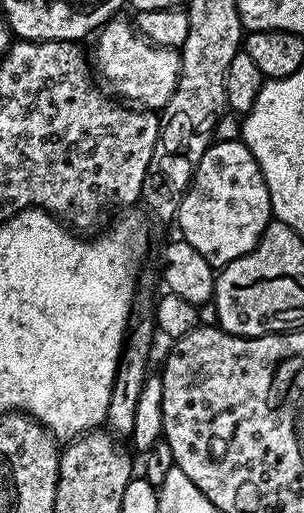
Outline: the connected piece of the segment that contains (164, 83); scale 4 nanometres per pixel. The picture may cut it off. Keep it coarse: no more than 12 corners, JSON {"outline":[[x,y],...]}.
{"outline":[[114,18],[91,60],[122,101],[161,110],[177,95],[181,53]]}

